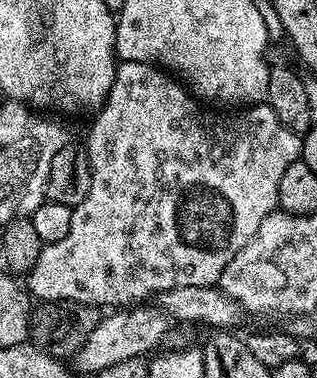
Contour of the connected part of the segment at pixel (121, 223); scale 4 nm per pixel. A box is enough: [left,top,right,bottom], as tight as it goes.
[27,61,301,307]

